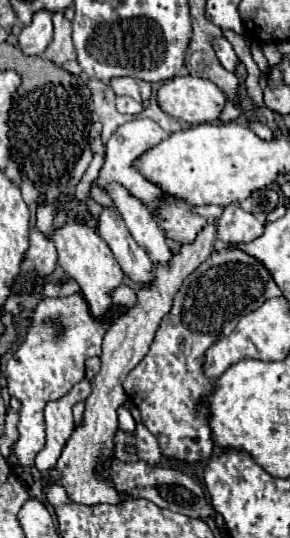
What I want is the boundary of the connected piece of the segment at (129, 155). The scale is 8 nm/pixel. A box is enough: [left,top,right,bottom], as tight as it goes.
[92,119,208,245]

